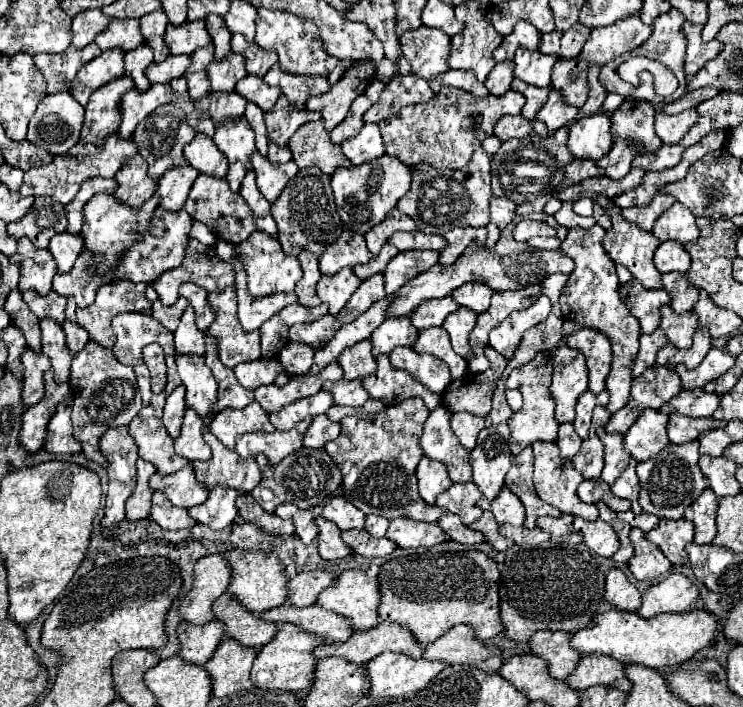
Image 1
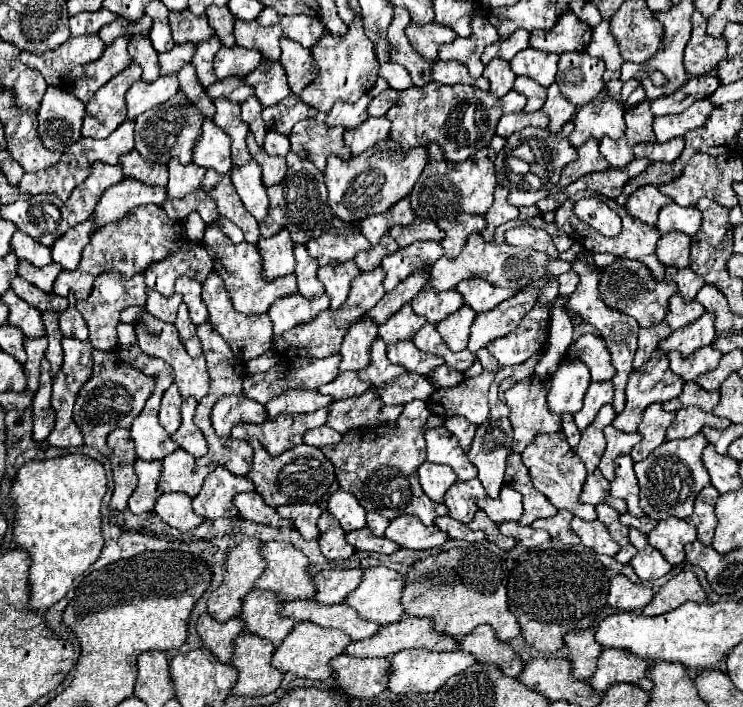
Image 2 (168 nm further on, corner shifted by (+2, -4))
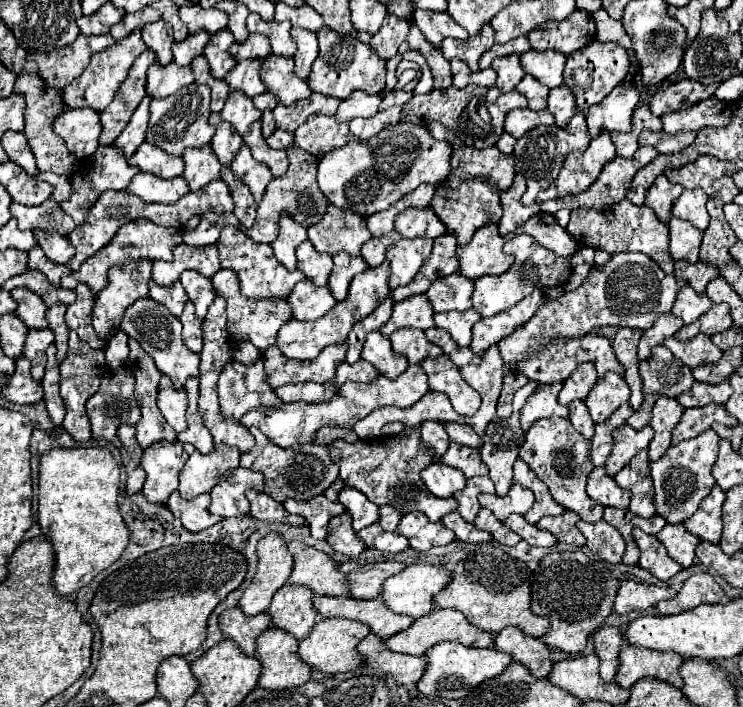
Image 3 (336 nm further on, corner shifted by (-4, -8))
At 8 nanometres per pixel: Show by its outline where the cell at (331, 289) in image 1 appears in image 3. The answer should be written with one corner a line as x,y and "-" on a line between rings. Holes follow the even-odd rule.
346,253
334,255
334,269
332,269
332,275
328,279
328,285
330,285
336,301
346,299
348,285
352,281
352,277
366,271
366,269
368,269
368,265
360,255
358,257
352,257

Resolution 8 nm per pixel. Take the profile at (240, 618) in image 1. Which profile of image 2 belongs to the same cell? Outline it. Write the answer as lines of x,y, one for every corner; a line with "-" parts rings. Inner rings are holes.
252,589
242,601
240,619
244,621
244,631
264,637
274,645
280,645
284,637
290,633
294,619
286,619
278,615
280,603
276,595
262,589

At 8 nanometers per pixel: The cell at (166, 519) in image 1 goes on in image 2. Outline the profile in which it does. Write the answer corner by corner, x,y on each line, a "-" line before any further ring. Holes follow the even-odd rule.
164,493
160,495
156,503
156,515
170,527
178,531
190,531
192,527
198,527
204,519
194,515
190,507
190,497
182,493

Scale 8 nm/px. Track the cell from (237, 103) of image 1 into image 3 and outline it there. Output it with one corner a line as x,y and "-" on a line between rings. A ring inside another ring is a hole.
246,59
240,61
226,77
224,81
230,85
230,91
244,91
248,97
256,97
260,93
266,93
266,85
260,79
260,67
262,61
260,59

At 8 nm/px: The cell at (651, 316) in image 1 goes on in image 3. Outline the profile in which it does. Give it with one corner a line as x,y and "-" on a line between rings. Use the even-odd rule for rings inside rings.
618,253
610,255
610,261
604,265
592,265
588,277
582,281
582,285
574,291
564,293
562,297
554,301
546,301
530,321
526,321
522,327
518,327
514,333
510,333
506,339
500,341
500,353
508,365
524,361
528,355
528,349
540,349
542,343
546,343
550,337
580,337
586,335
598,327
604,325
616,325
616,327
634,327
634,329
648,329
652,327
654,319
662,313
670,313
672,305
676,301
676,295
680,287
686,281
678,279
676,275
666,275
660,271
660,267
642,253

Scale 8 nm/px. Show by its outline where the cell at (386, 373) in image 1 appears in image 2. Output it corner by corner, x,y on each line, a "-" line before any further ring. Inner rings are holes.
376,339
372,343
372,363
370,367
362,369
358,373
358,377
366,383
370,383
372,387
384,387
384,383
390,383
392,379
398,379
406,369
392,365
386,357
386,343
382,339

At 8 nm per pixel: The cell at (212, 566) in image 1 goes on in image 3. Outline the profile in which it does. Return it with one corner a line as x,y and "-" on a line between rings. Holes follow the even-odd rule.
270,533
258,543
258,557
258,573
238,603
246,615
264,613
272,595
286,585
294,567
294,559
288,551
288,541
284,541
278,533

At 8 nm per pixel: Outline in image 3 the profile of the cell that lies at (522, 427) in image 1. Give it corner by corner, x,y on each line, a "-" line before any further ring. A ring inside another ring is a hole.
552,383
552,385
538,385
532,395
528,395
522,413
520,413
520,425
524,431
528,427
544,417
568,417
568,407
562,407
558,403
558,393
562,385

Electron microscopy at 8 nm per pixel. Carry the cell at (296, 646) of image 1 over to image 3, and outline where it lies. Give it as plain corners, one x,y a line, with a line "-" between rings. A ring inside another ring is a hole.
322,619
314,625
312,633
300,641
300,657
310,667
326,671
326,673
350,673
364,665
364,655
356,651
356,645
370,633
366,623
358,623
352,619

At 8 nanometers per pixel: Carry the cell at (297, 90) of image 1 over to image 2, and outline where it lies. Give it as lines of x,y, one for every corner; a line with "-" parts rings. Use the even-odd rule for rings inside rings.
280,39
280,63
288,77
288,87
294,95
300,95
300,91
316,79
316,67
312,63
312,55
308,49
304,49
300,43
290,39

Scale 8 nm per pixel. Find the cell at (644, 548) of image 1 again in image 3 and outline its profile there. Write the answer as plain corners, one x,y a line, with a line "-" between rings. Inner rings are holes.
634,529
634,541
640,547
640,561
638,565
656,575
658,579
666,581
672,575
676,575
682,567
668,555
668,551
662,547
662,543
654,537
644,533
642,529

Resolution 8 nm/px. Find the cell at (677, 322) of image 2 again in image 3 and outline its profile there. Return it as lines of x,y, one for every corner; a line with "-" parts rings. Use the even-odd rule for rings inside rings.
684,285
676,297
676,303
672,307
672,313
680,319
684,319
684,323
692,323
696,321
702,313
706,313
712,307
712,299
708,295
698,295
690,285

